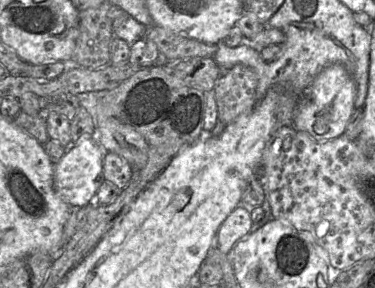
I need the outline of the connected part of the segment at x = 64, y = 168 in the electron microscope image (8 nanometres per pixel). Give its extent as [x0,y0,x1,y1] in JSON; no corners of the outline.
[54,137,107,209]

